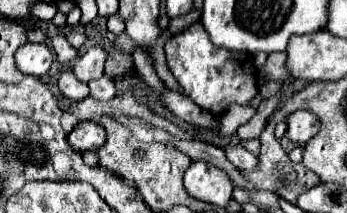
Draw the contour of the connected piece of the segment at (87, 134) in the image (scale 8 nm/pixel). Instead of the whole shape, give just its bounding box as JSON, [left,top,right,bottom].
[68,120,106,152]

